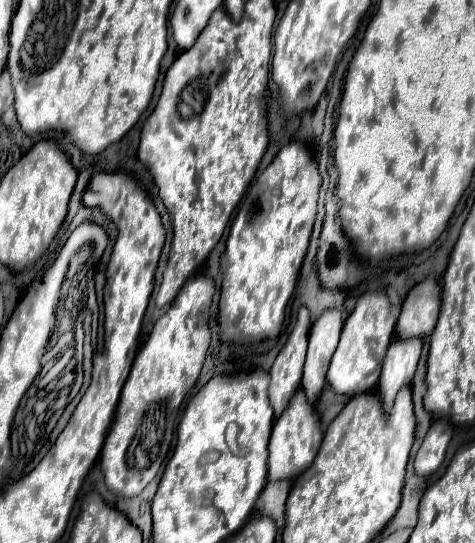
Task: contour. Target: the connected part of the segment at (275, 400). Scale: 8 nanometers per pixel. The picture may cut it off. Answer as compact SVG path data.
M301 307L297 313L297 323L269 371L271 375L269 397L271 397L271 407L275 409L275 419L283 413L291 395L299 389L305 353L307 353L309 327L311 327L309 311Z

